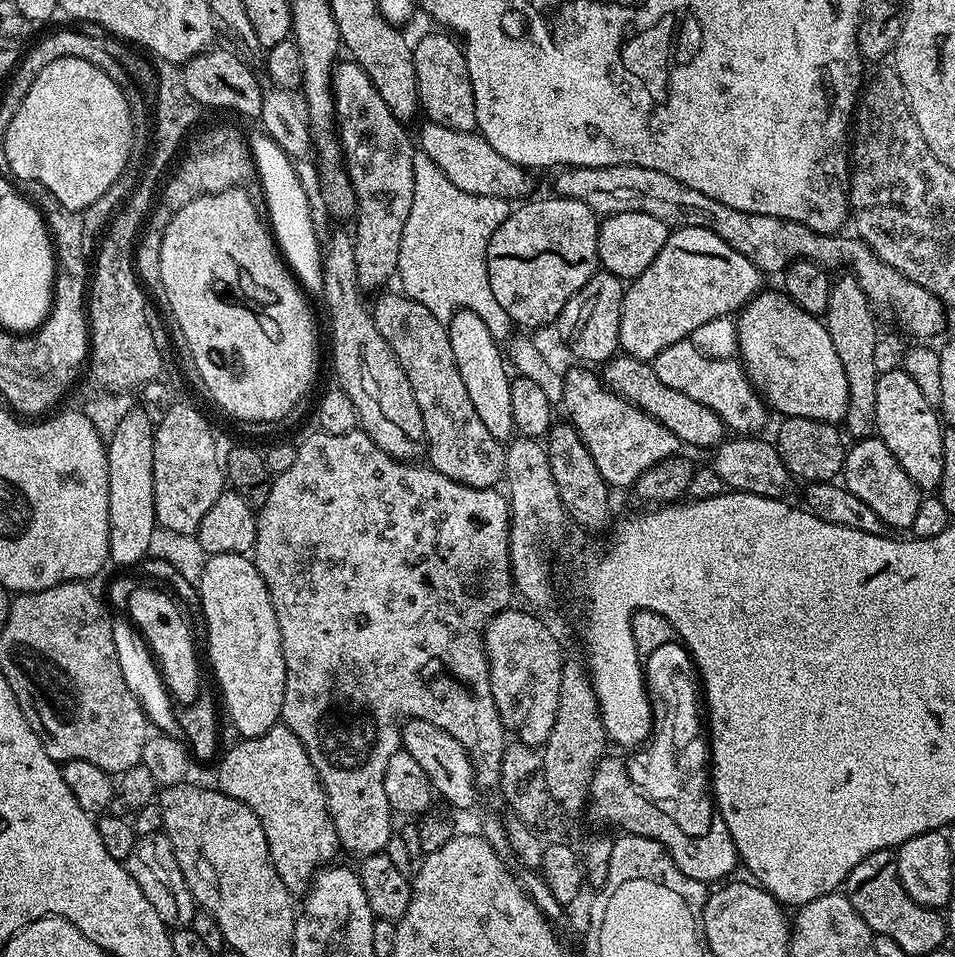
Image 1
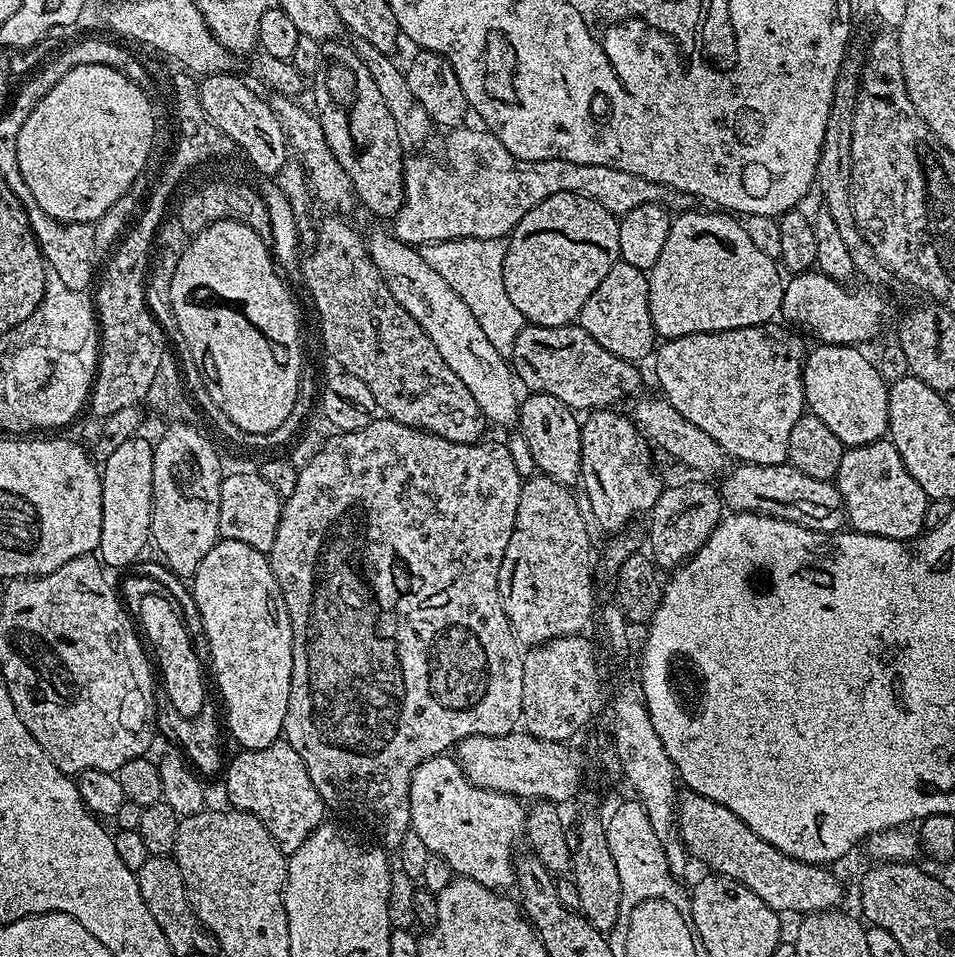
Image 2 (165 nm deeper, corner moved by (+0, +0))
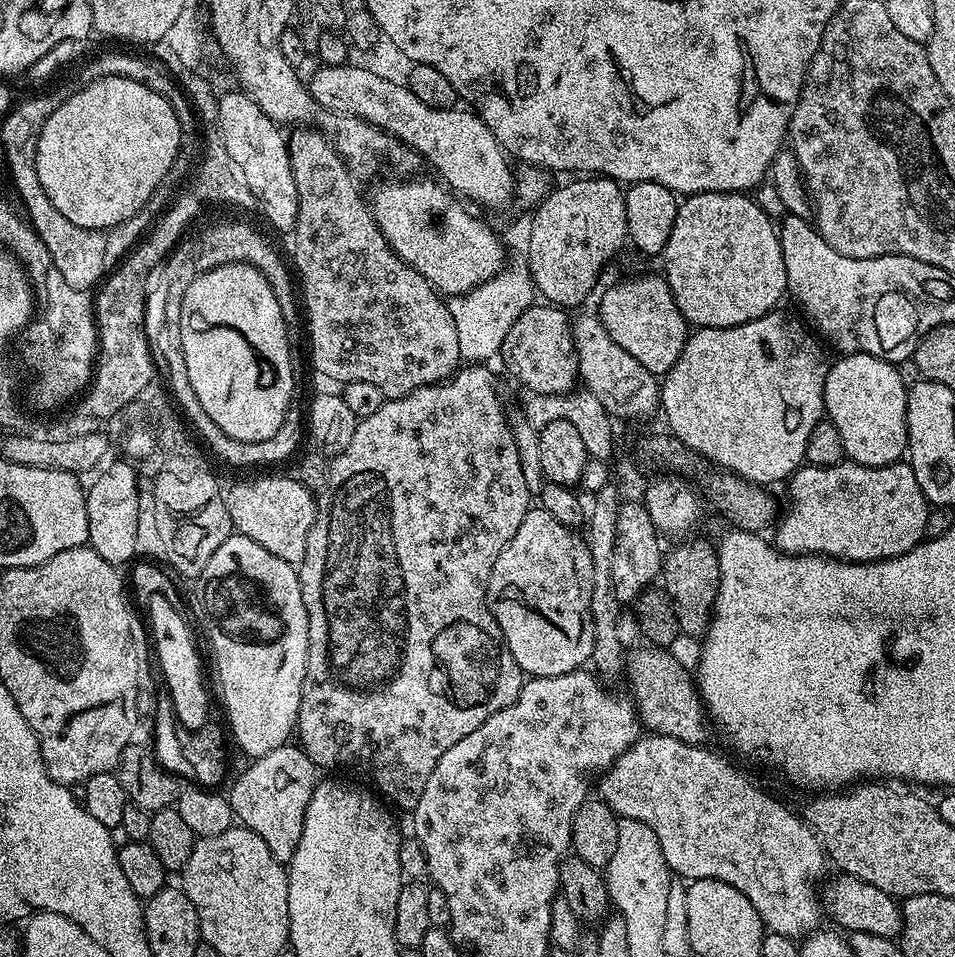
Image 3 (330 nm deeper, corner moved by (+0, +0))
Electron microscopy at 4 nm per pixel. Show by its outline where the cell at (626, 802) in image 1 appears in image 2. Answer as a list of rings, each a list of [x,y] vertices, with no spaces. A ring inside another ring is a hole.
[[[681,791],[678,796],[678,835],[691,856],[701,860],[705,869],[744,884],[777,914],[784,912],[830,912],[844,896],[844,888],[831,867],[807,864],[782,854],[770,842],[754,839],[750,826],[726,806],[697,792]]]

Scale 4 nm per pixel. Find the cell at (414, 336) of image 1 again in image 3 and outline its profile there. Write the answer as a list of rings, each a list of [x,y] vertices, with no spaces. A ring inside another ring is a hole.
[[[308,126],[297,127],[293,132],[296,133],[289,135],[287,142],[294,186],[298,190],[298,218],[290,233],[290,239],[296,243],[292,248],[291,263],[298,277],[303,311],[304,308],[308,311],[313,366],[326,379],[337,380],[340,386],[355,380],[370,382],[370,386],[378,386],[385,400],[402,398],[425,384],[444,383],[462,364],[458,330],[454,318],[450,318],[445,297],[426,277],[418,274],[418,270],[405,264],[392,251],[376,225],[365,197],[364,200],[360,197],[352,181],[353,173],[336,152],[331,139]]]

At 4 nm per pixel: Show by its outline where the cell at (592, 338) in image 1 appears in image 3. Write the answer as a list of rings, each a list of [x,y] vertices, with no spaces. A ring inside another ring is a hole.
[[[660,274],[632,276],[610,285],[600,296],[598,315],[602,326],[606,326],[606,334],[657,378],[663,377],[674,362],[678,362],[678,354],[682,354],[690,335],[688,319],[678,310],[668,281]]]

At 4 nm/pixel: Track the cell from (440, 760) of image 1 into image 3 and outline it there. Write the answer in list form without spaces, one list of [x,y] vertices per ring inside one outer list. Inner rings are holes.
[[[644,734],[641,735],[640,739],[637,740],[634,746],[630,746],[626,749],[621,756],[614,761],[611,768],[607,769],[599,777],[600,780],[600,792],[598,792],[599,799],[603,800],[605,804],[610,806],[610,810],[614,810],[616,815],[626,819],[626,820],[637,820],[638,822],[646,822],[646,826],[650,826],[650,830],[654,830],[654,835],[658,838],[658,846],[662,846],[662,854],[666,858],[666,862],[668,863],[669,873],[675,874],[676,872],[683,878],[685,881],[691,882],[694,880],[721,880],[722,882],[726,882],[730,886],[734,886],[734,890],[742,890],[742,894],[746,894],[746,898],[750,898],[750,902],[754,906],[754,910],[758,910],[758,914],[762,918],[762,922],[764,923],[765,929],[768,932],[777,932],[778,934],[786,934],[787,936],[791,936],[793,938],[803,938],[819,929],[821,927],[820,924],[820,916],[822,920],[822,900],[818,895],[818,888],[816,892],[816,883],[820,880],[820,875],[824,872],[824,864],[826,865],[826,857],[824,855],[824,848],[820,844],[820,840],[815,836],[812,829],[808,827],[807,823],[799,815],[796,816],[791,812],[790,809],[787,808],[786,805],[783,804],[780,800],[775,800],[772,796],[767,796],[766,793],[763,792],[762,789],[759,788],[756,784],[751,784],[750,781],[747,780],[746,777],[743,776],[742,773],[738,772],[732,765],[727,764],[726,761],[723,760],[722,757],[718,756],[716,753],[711,752],[711,747],[701,746],[699,744],[687,744],[686,742],[682,742],[678,738],[674,738],[673,736],[657,736],[655,734]]]

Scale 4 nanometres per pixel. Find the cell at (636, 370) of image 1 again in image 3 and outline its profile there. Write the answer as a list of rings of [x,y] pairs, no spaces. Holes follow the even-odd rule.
[[[533,302],[510,326],[506,342],[502,342],[499,359],[504,360],[508,372],[520,384],[525,384],[529,393],[538,395],[562,395],[577,387],[580,363],[576,357],[576,344],[572,340],[572,324],[565,309],[547,302]]]

